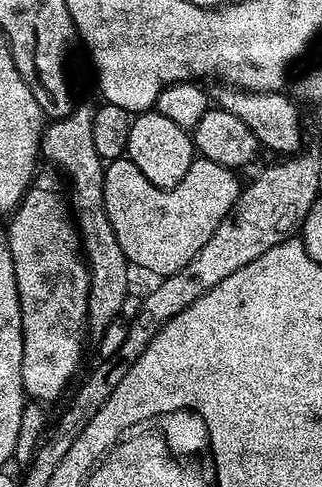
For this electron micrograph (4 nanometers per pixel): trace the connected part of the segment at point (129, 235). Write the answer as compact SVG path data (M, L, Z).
M127 156L117 157L105 166L103 175L103 207L114 228L118 245L133 268L154 273L157 277L176 274L209 242L221 220L230 212L240 197L242 188L229 166L201 157L193 158L191 167L174 188L162 189L151 183L138 165Z

